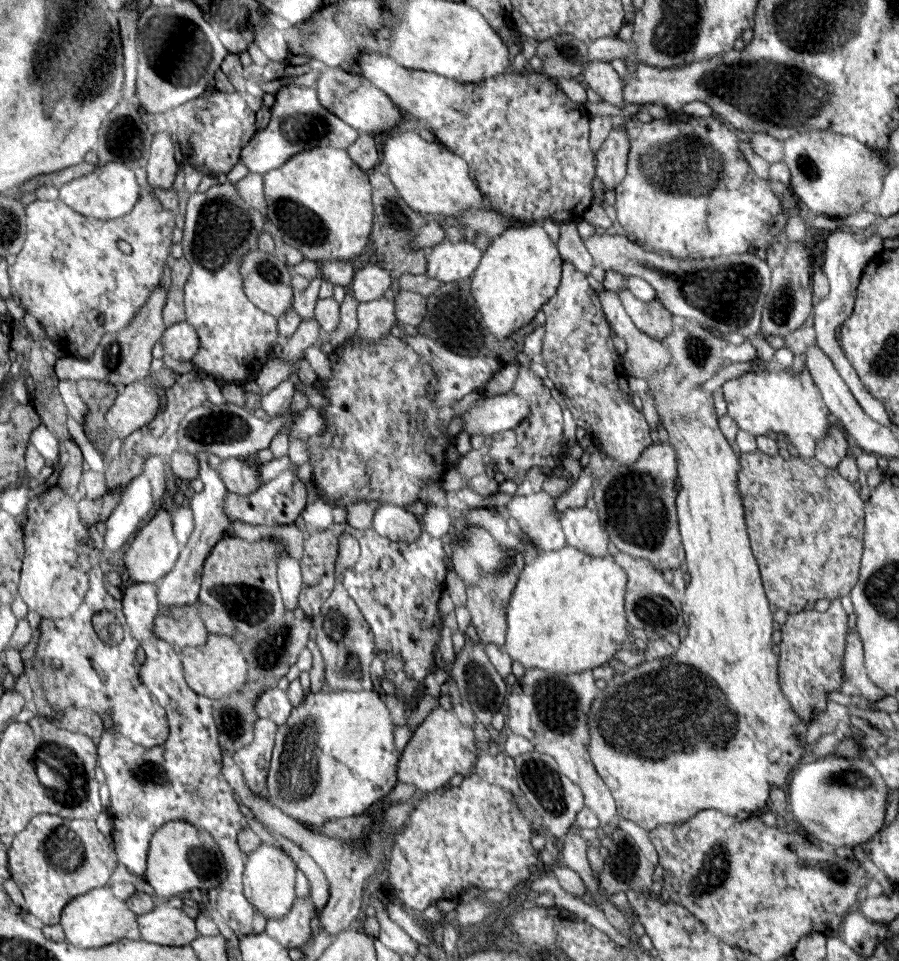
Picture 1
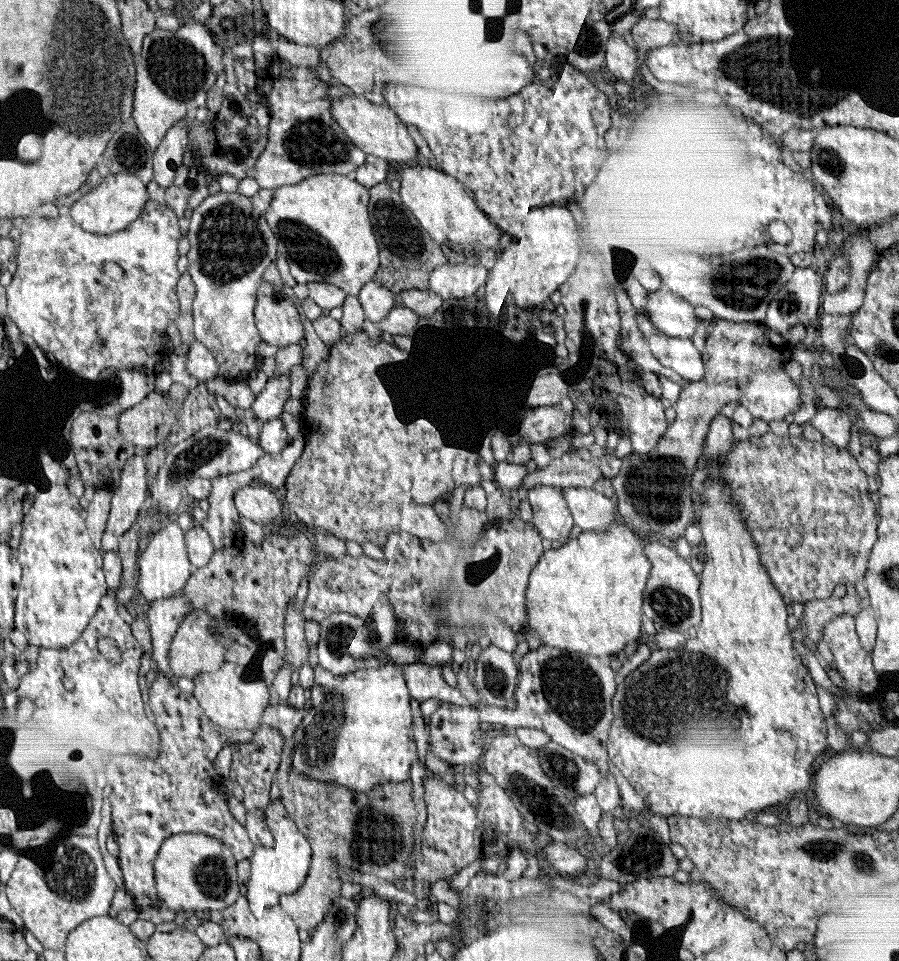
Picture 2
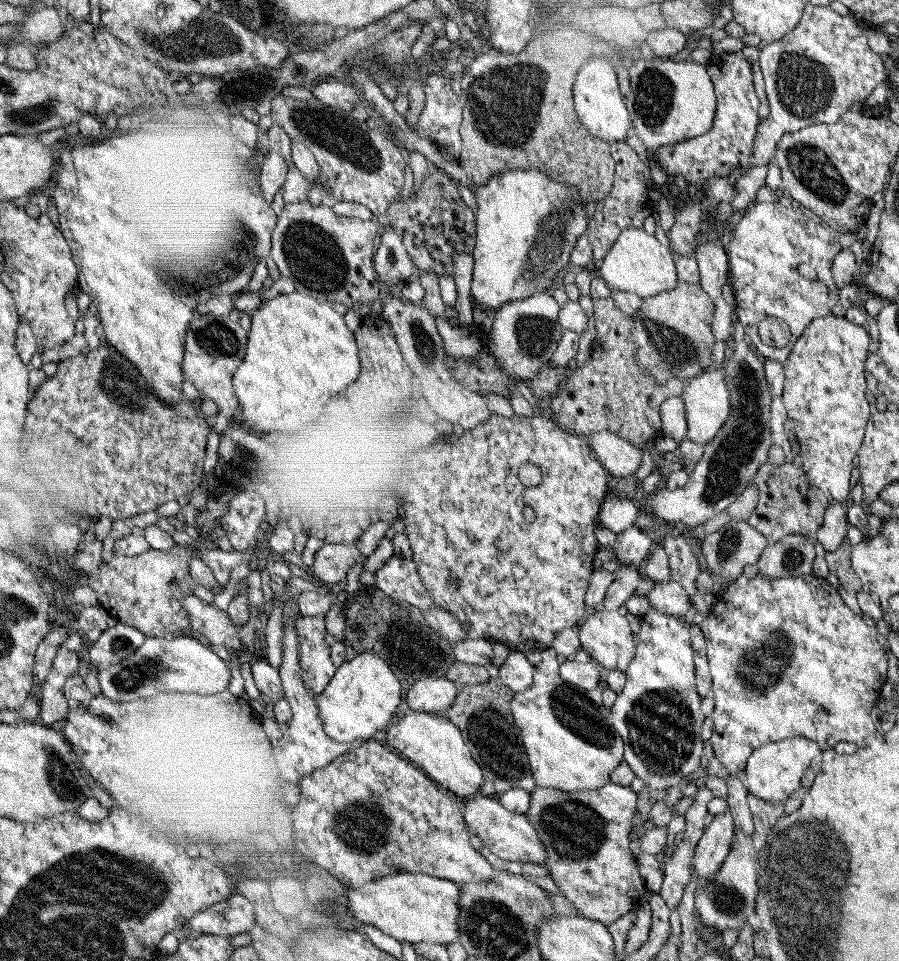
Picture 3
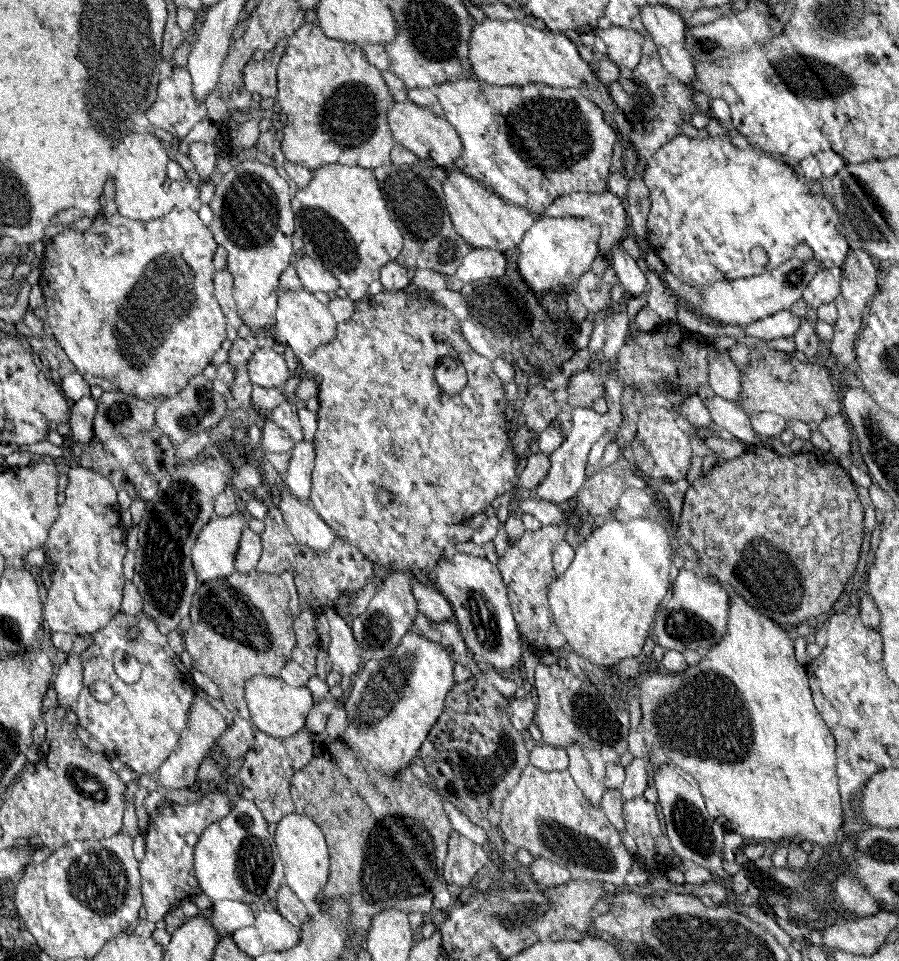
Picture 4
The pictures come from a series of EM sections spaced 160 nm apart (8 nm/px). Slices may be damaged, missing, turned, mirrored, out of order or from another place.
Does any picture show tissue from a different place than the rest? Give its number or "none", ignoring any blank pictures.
none

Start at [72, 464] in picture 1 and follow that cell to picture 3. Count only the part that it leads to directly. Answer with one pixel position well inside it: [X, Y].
[832, 532]

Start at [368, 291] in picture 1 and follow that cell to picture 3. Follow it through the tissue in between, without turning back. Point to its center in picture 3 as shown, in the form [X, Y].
[515, 671]

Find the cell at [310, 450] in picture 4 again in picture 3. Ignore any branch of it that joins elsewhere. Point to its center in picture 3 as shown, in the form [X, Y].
[616, 515]

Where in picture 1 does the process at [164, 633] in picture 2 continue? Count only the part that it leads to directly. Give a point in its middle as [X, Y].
[182, 588]

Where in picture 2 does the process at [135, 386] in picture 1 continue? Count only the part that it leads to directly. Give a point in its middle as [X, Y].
[148, 425]

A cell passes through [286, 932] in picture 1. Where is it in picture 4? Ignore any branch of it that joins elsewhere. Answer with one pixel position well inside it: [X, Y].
[387, 838]

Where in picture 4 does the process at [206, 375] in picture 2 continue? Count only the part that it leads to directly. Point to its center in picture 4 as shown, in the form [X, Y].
[268, 368]

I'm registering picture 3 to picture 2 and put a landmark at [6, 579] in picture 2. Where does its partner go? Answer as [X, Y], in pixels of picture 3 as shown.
[885, 384]

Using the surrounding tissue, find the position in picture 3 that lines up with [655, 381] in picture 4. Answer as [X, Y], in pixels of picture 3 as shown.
[240, 578]

